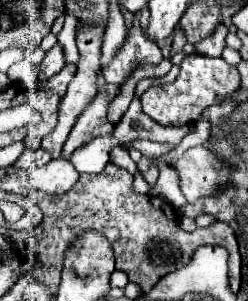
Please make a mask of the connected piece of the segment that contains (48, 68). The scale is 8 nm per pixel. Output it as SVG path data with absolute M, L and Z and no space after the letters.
M54 44L48 52L46 52L46 58L36 66L36 74L40 80L48 80L50 76L58 74L64 66L64 48L60 44Z

